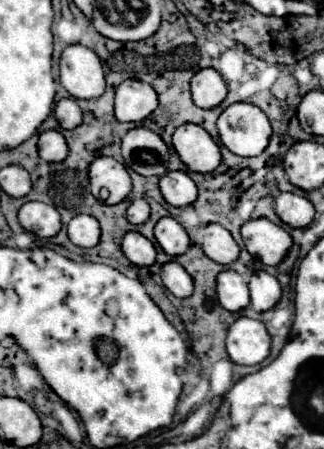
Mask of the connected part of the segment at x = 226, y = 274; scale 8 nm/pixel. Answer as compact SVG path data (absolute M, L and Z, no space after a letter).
M223 270L217 276L217 298L219 304L229 312L245 308L249 304L249 288L243 276L235 270Z

